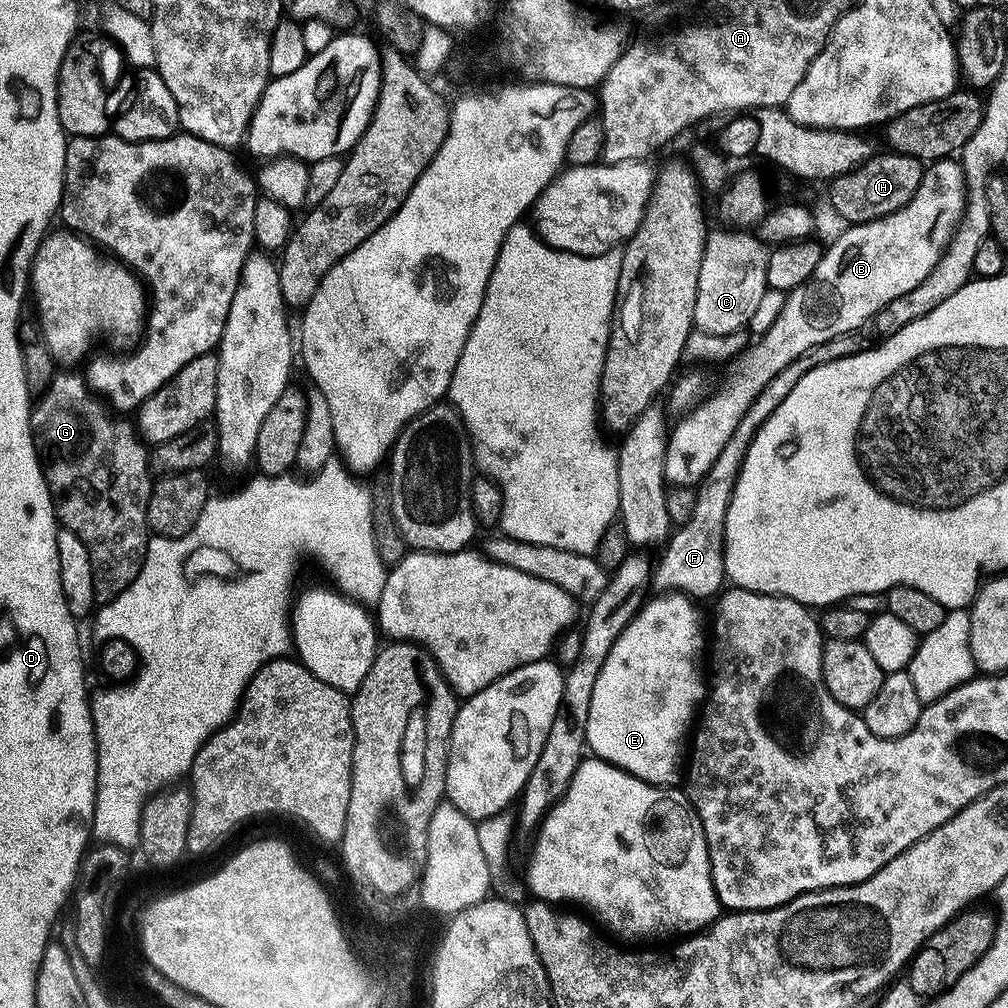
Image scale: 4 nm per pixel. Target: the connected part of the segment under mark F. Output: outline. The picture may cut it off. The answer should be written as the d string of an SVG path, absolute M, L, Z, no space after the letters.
M820 354L818 356L805 355L804 358L783 371L756 400L749 416L743 420L742 426L734 434L734 438L730 440L721 457L718 458L714 470L699 487L700 496L694 506L692 519L681 531L679 529L669 539L660 566L658 562L653 571L651 589L657 595L677 592L691 599L700 600L700 598L712 597L715 599L723 591L728 580L724 556L726 518L729 514L729 506L732 505L733 494L736 492L737 478L740 477L744 459L757 436L757 430L769 420L775 410L778 410L778 406L790 396L791 391L806 373L826 364L826 358L822 358Z

